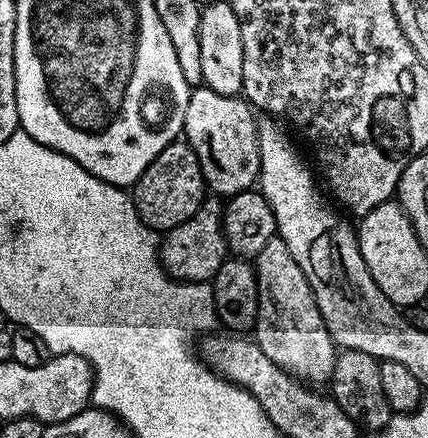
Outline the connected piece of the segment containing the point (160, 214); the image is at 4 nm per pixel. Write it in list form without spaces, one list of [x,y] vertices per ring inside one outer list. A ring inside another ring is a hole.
[[[178,139],[163,147],[163,151],[151,162],[147,171],[143,171],[137,184],[132,186],[131,196],[142,223],[150,230],[168,231],[191,219],[202,201],[206,200],[207,186],[199,167],[199,159],[188,141]]]

